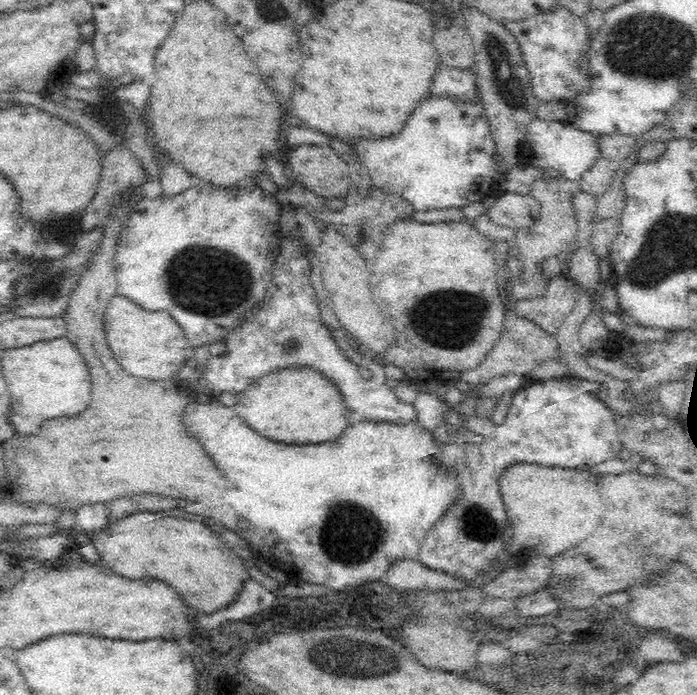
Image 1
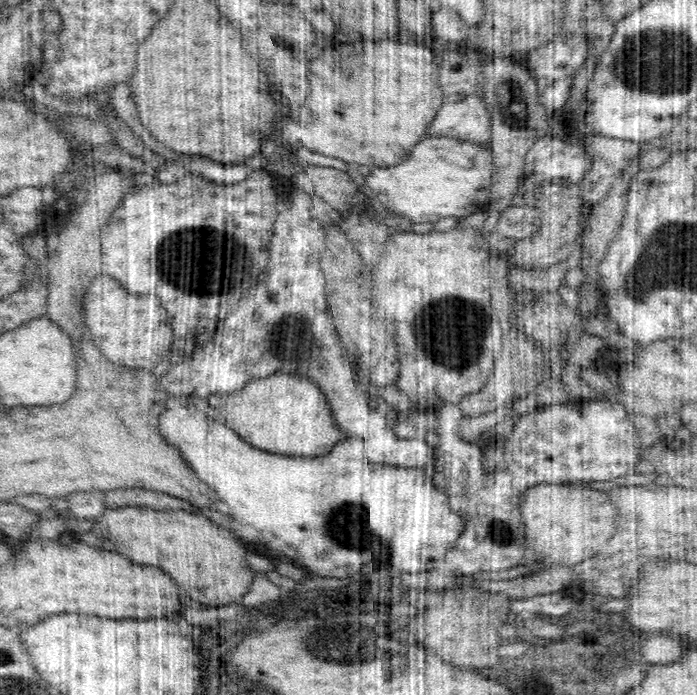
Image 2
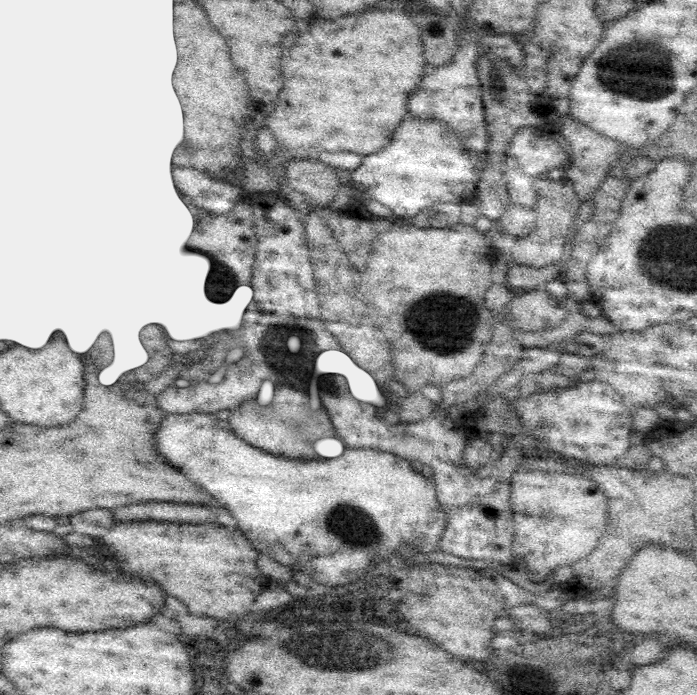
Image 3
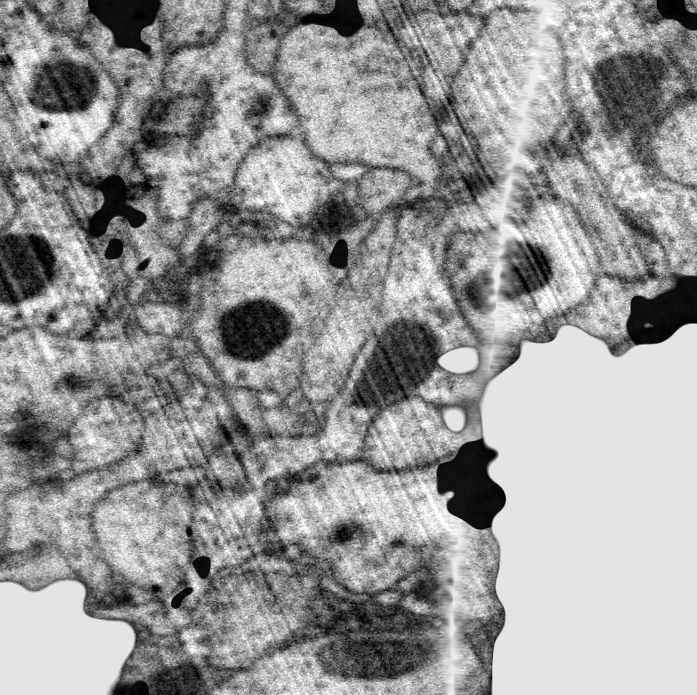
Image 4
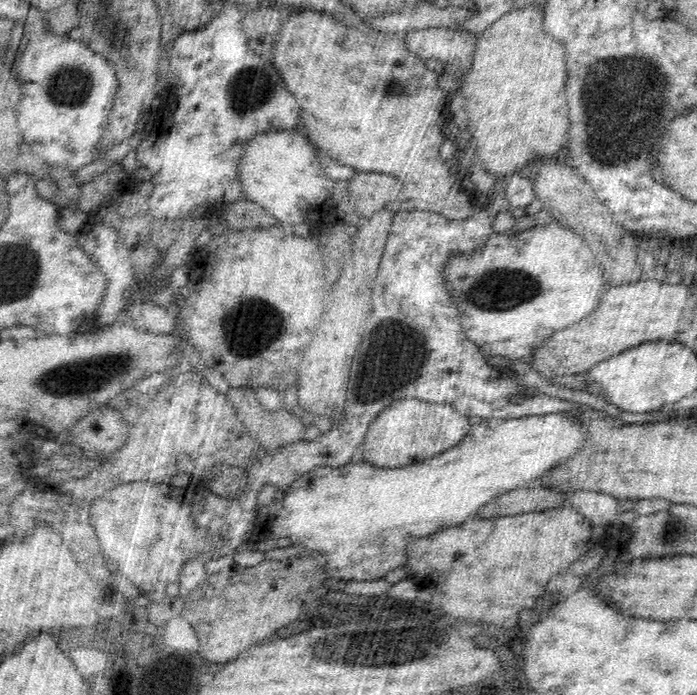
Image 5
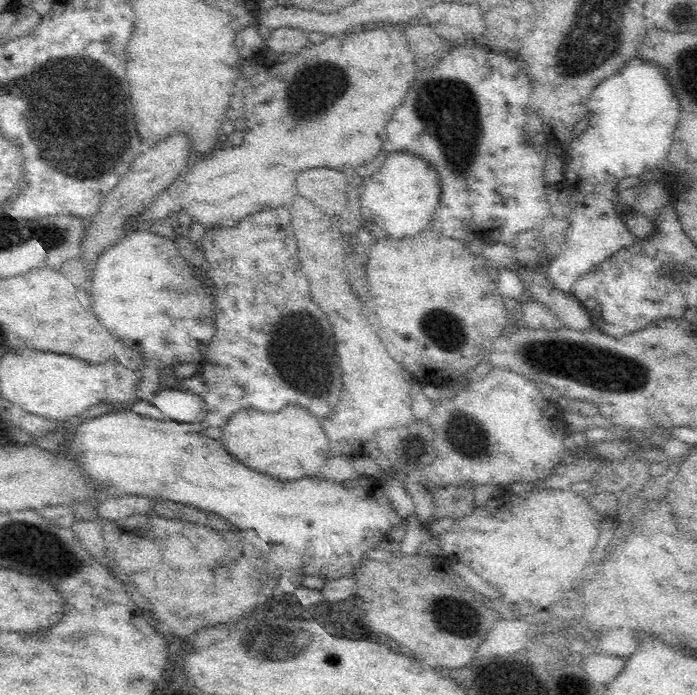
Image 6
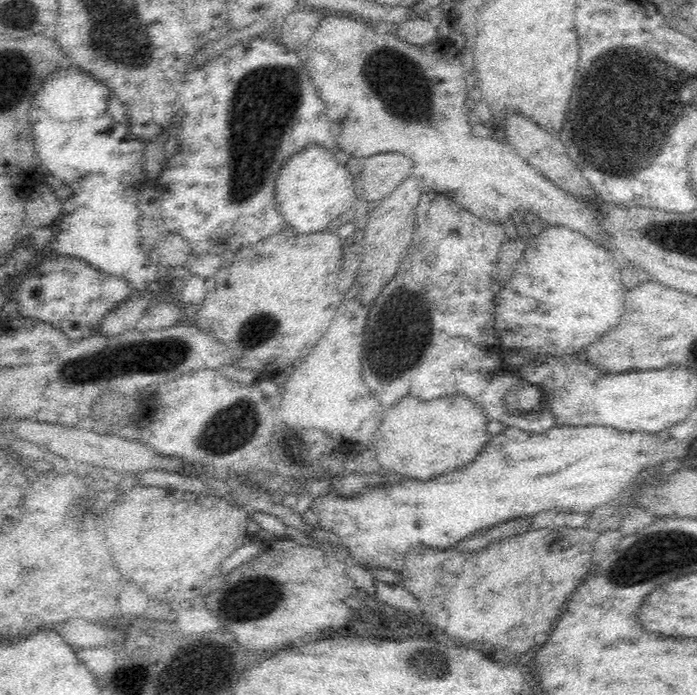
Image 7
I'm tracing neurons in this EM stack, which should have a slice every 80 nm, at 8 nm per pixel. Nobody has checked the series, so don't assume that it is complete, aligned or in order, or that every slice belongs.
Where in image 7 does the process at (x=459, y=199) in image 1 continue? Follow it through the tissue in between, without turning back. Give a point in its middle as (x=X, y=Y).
(x=314, y=193)

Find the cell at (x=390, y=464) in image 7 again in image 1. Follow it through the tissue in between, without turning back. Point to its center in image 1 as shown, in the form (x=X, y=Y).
(x=291, y=404)

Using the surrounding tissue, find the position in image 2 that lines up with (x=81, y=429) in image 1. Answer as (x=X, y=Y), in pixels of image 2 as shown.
(x=64, y=417)

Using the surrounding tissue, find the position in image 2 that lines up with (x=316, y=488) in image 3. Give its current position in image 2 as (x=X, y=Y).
(x=307, y=487)

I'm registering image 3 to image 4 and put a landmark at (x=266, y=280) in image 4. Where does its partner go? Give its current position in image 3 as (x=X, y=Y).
(x=429, y=272)

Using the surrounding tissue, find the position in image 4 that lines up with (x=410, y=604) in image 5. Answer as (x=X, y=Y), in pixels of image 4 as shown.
(x=413, y=616)

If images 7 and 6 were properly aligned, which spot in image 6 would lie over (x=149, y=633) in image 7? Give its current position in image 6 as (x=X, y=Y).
(x=549, y=646)

